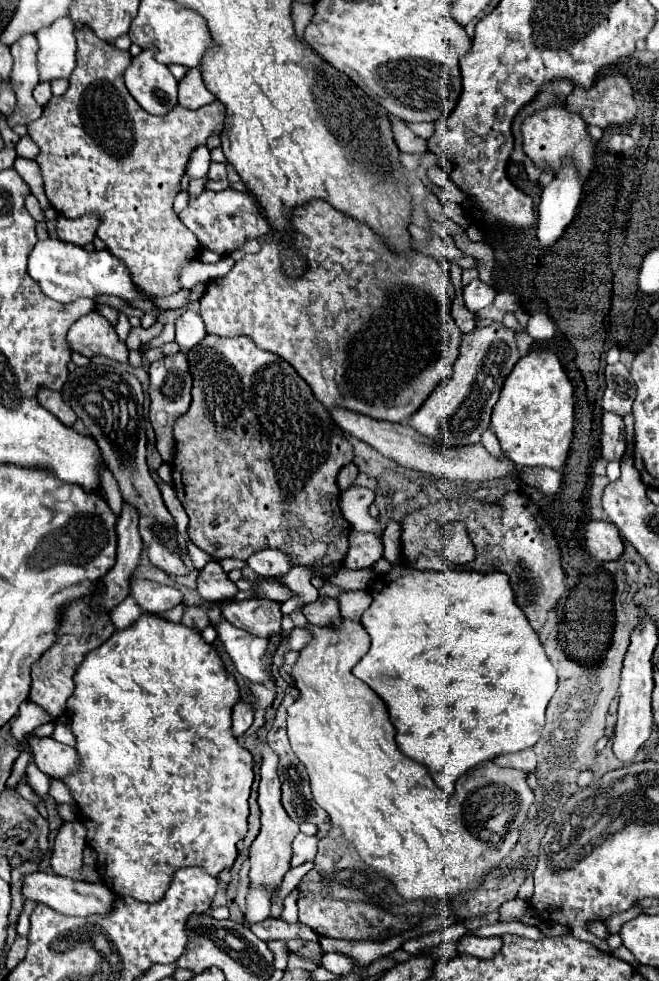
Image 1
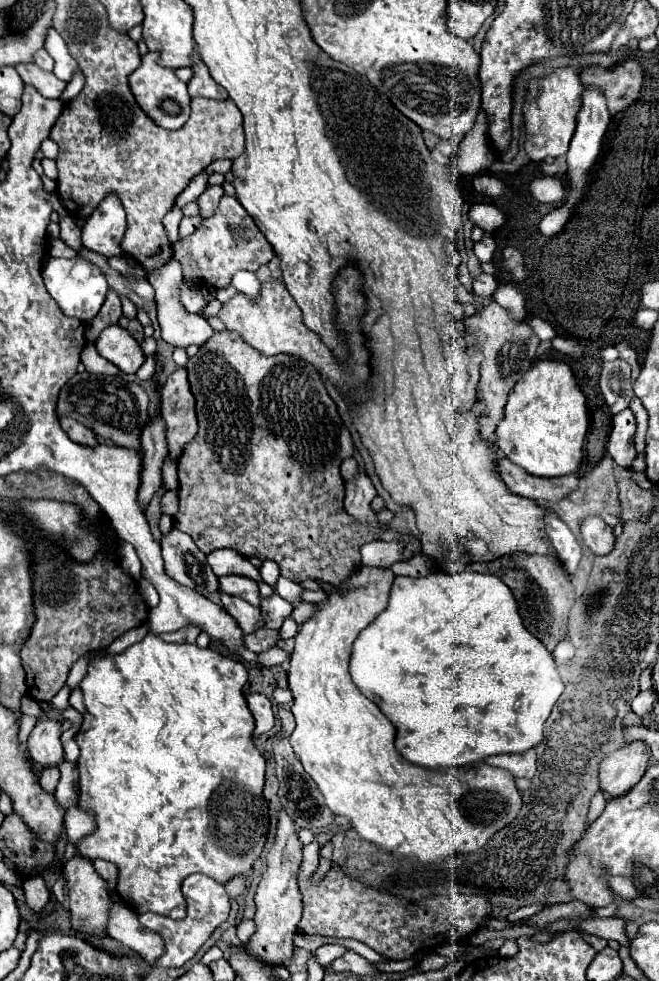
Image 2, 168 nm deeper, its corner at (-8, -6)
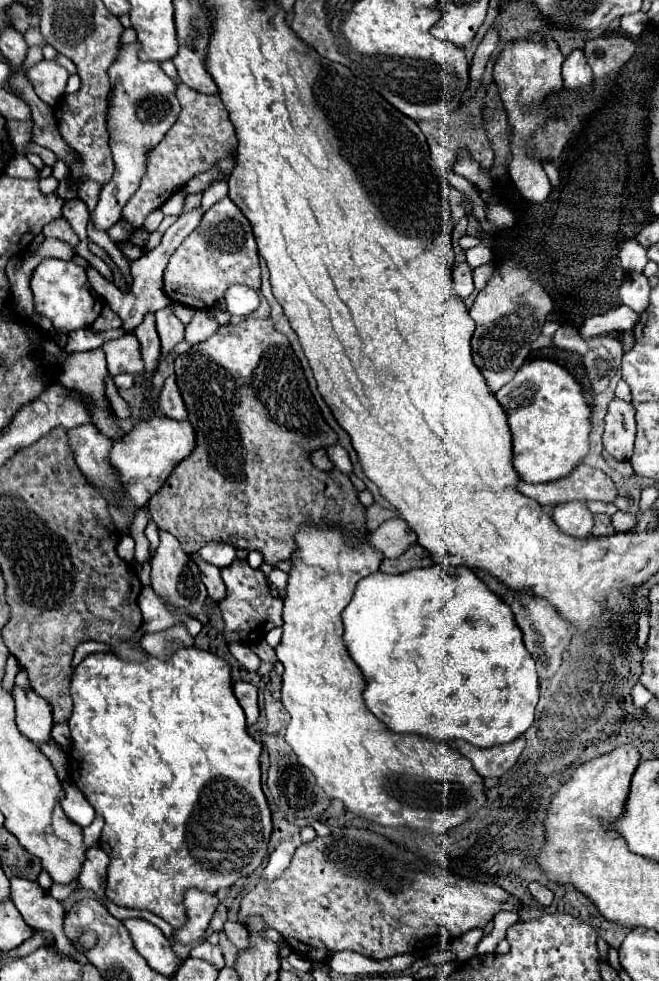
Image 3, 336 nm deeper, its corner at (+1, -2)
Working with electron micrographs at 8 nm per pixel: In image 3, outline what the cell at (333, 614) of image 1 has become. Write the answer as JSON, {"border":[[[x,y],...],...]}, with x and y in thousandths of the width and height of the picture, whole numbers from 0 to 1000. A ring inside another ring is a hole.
{"border":[[[357,571],[347,577],[335,579],[335,589],[344,597],[341,610],[332,614],[332,622],[341,632],[338,648],[341,648],[344,656],[354,656],[354,654],[381,656],[390,650],[393,652],[402,650],[402,646],[408,642],[429,636],[429,630],[426,630],[429,614],[426,614],[426,610],[414,610],[408,606],[408,593],[396,581],[381,579],[375,575],[375,571]]]}

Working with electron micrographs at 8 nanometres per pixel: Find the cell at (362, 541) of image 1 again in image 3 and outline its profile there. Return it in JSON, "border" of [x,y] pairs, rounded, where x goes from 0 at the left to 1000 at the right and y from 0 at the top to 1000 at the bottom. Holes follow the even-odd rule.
{"border":[[[593,528],[584,530],[563,546],[560,552],[584,565],[584,569],[602,569],[608,567],[627,552],[633,550],[633,544],[618,536],[612,528]]]}

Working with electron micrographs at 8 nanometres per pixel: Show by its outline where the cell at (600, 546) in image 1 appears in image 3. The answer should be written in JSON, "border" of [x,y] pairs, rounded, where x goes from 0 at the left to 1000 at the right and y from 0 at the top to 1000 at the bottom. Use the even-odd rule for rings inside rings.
{"border":[[[885,512],[845,514],[836,520],[842,534],[863,546],[894,546],[900,538],[900,524]]]}

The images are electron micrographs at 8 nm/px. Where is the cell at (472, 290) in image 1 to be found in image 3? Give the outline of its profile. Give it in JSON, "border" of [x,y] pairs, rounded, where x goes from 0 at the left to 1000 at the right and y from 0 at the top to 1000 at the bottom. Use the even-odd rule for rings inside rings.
{"border":[[[697,267],[687,269],[684,273],[684,281],[687,281],[687,300],[697,306],[712,304],[712,300],[718,298],[718,281],[715,281],[715,271],[709,267]]]}

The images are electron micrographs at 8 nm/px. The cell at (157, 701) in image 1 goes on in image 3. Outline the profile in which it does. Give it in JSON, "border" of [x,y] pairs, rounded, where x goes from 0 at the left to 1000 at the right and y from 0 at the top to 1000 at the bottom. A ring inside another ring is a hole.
{"border":[[[275,661],[269,663],[256,673],[238,673],[223,671],[220,675],[190,675],[178,671],[171,665],[150,665],[135,667],[111,687],[108,695],[108,712],[111,712],[111,730],[105,732],[105,742],[111,750],[111,765],[105,769],[108,779],[108,793],[117,799],[117,803],[129,809],[135,820],[150,826],[159,834],[159,844],[153,848],[150,864],[165,873],[162,883],[162,905],[159,913],[165,919],[190,926],[220,926],[266,944],[281,944],[284,932],[281,932],[281,909],[287,905],[308,907],[314,911],[329,911],[335,905],[354,903],[363,895],[381,893],[399,879],[411,854],[411,826],[402,815],[402,809],[396,805],[396,785],[393,785],[393,769],[396,758],[390,758],[375,748],[372,738],[372,726],[366,724],[354,703],[351,703],[351,679],[311,663],[302,661]]]}

